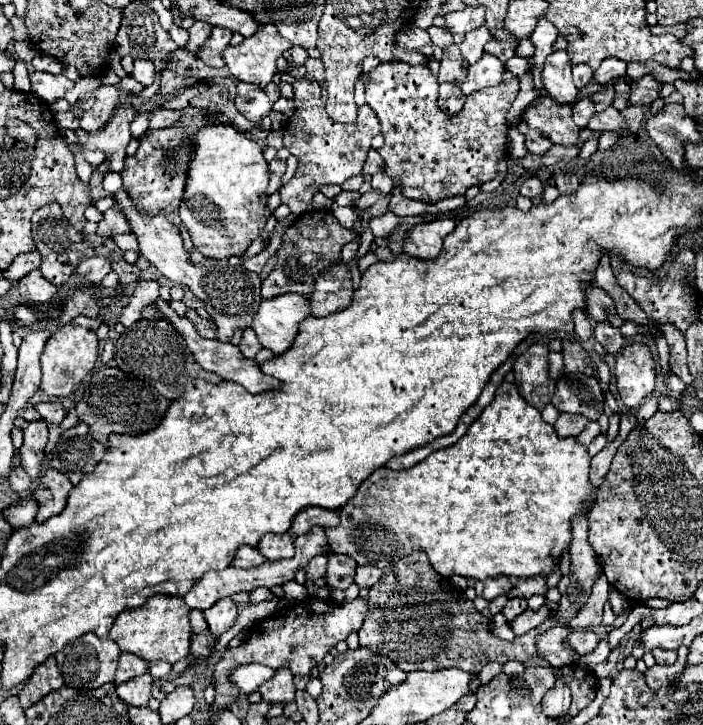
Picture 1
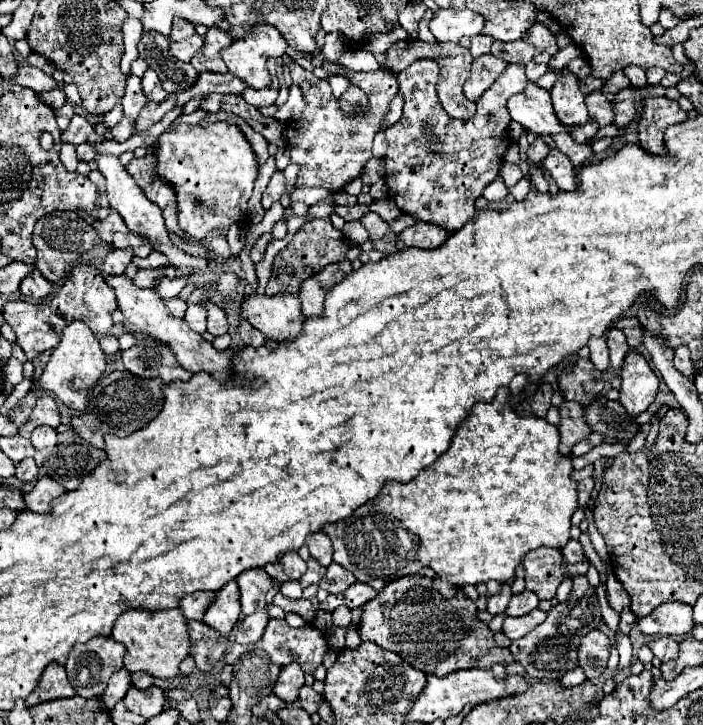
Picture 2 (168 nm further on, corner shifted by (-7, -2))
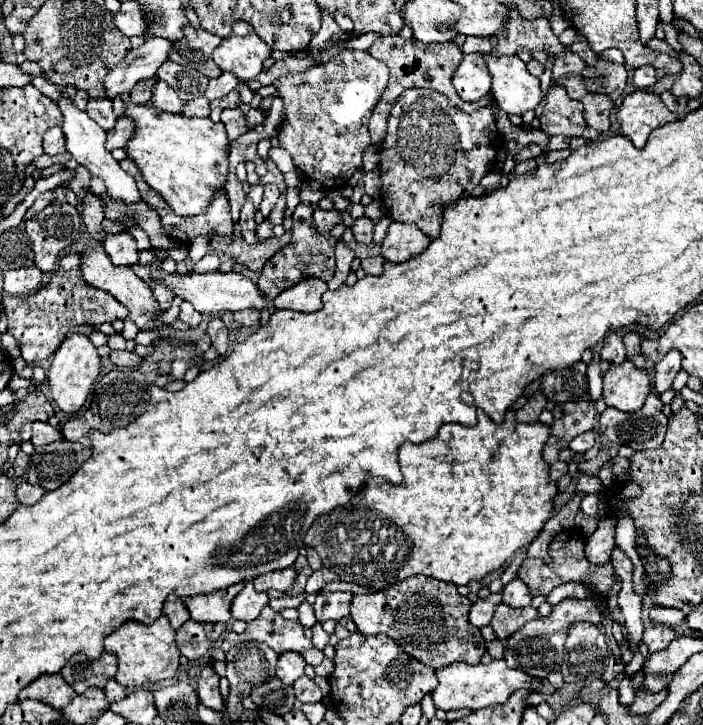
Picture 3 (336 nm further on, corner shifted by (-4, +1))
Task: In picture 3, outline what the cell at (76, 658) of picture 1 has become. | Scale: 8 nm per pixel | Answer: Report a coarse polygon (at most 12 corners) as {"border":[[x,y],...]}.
{"border":[[102,652],[96,660],[74,654],[60,674],[84,694],[104,688],[116,674],[118,658]]}

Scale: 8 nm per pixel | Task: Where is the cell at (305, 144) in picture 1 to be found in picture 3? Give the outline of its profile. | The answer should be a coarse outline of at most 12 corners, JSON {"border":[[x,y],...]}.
{"border":[[344,50],[274,82],[304,178],[362,168],[386,66]]}

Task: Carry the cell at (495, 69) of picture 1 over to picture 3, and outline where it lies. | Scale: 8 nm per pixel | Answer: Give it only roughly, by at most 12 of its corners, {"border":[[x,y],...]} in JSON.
{"border":[[466,54],[452,80],[458,96],[476,102],[490,92],[480,54]]}

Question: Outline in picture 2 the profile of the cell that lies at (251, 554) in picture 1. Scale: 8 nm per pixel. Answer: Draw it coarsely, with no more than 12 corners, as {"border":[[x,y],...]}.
{"border":[[249,569],[237,577],[241,613],[265,607],[273,587],[263,569]]}

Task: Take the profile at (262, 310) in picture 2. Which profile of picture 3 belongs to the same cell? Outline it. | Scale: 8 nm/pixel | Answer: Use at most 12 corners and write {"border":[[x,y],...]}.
{"border":[[238,272],[166,274],[152,280],[200,314],[266,310],[256,282]]}

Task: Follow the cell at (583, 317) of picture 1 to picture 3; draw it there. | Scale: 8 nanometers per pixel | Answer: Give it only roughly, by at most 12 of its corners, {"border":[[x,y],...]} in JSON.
{"border":[[594,354],[588,366],[590,396],[596,400],[602,394],[600,354]]}

